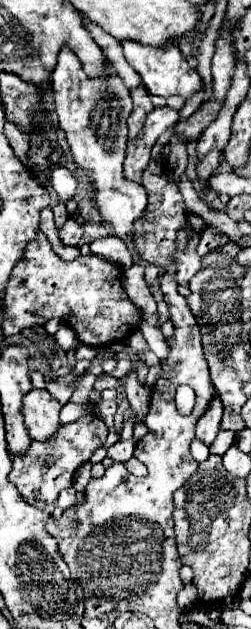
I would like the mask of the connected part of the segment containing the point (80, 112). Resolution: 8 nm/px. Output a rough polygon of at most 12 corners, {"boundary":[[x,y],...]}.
{"boundary":[[60,49],[54,105],[88,177],[92,203],[116,237],[148,205],[124,177],[130,91],[116,69],[90,79]]}

